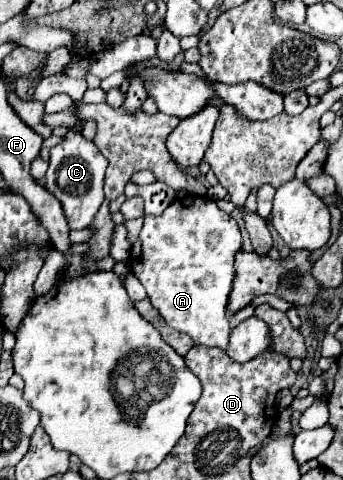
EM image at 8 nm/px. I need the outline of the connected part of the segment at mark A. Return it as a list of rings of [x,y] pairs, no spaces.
[[[186,195],[168,205],[162,215],[144,217],[144,227],[140,231],[140,237],[130,249],[128,263],[132,273],[146,287],[148,299],[172,329],[188,333],[196,345],[226,349],[232,333],[228,295],[232,291],[232,277],[236,277],[234,257],[240,249],[242,249],[242,235],[236,219],[220,211],[210,197]]]

